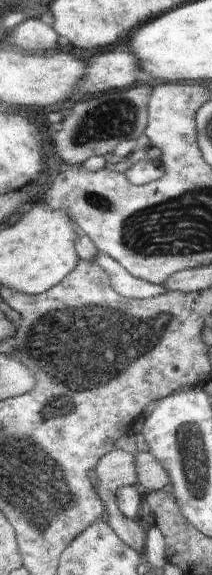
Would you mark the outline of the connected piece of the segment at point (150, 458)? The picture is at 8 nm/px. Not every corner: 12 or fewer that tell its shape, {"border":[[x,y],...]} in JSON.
{"border":[[137,450],[137,483],[153,492],[169,488],[155,454]]}

